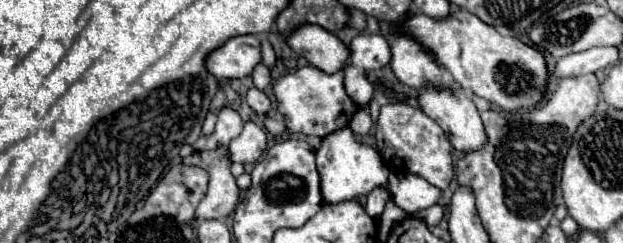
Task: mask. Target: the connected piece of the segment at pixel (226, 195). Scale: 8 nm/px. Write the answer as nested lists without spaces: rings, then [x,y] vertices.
[[[217,147],[213,151],[195,151],[193,155],[185,157],[183,163],[193,163],[209,173],[209,191],[197,205],[195,217],[225,221],[239,201],[239,187],[229,171],[231,159],[227,147]]]

